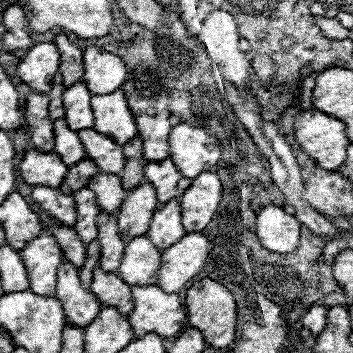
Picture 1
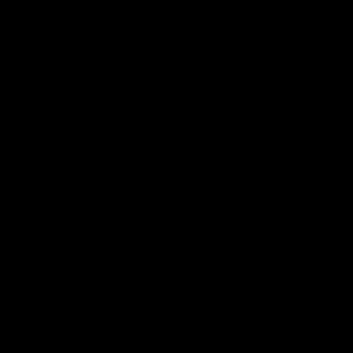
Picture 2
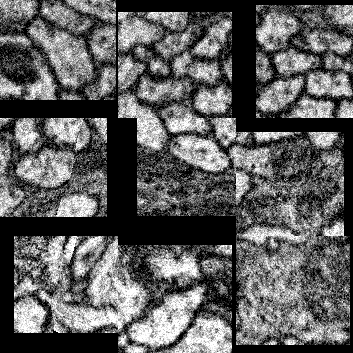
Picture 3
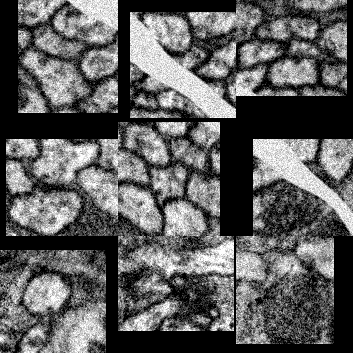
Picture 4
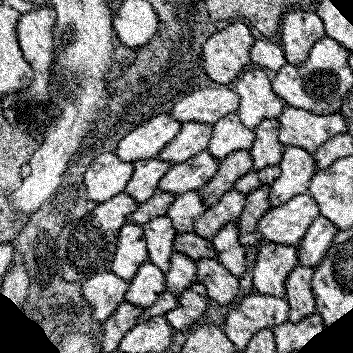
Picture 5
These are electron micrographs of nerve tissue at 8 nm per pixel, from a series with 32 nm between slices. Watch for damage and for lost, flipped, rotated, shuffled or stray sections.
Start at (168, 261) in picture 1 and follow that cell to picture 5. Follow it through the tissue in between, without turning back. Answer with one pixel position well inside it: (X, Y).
(209, 105)

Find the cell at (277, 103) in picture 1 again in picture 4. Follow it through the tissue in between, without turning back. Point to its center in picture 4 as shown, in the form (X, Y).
(257, 321)

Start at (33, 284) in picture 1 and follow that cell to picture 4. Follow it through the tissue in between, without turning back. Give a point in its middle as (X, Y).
(175, 35)

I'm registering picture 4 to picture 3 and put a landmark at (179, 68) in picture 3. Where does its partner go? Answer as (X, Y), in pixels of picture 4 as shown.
(167, 101)

